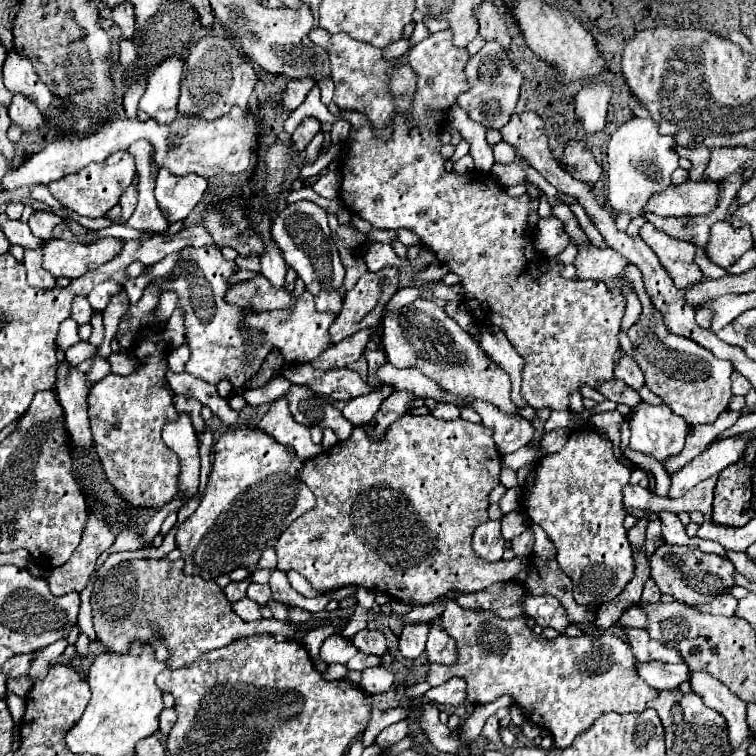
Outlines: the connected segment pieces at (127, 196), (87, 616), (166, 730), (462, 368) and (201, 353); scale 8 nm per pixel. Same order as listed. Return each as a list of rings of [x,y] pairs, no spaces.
[[[131,184],[126,192],[120,198],[120,206],[122,208],[121,218],[122,221],[127,221],[133,214],[137,204],[137,186]]]
[[[93,575],[90,577],[85,589],[80,593],[80,614],[78,614],[78,626],[80,626],[80,632],[84,632],[90,642],[96,642],[96,634],[94,634],[94,628],[92,628],[92,608],[90,608],[90,595],[94,586]]]
[[[174,708],[164,710],[164,712],[160,714],[160,732],[162,732],[162,736],[168,736],[168,734],[170,734],[174,722],[176,722],[176,712],[174,712]]]
[[[418,298],[412,304],[388,314],[382,320],[382,346],[392,366],[416,366],[424,376],[432,378],[444,392],[456,396],[456,406],[470,406],[470,398],[494,404],[510,416],[518,414],[518,406],[510,402],[510,380],[504,370],[492,370],[484,352],[464,332],[438,302]]]
[[[202,246],[202,248],[182,248],[180,262],[170,272],[170,280],[164,280],[158,284],[162,292],[176,292],[178,294],[178,308],[184,310],[184,336],[186,346],[190,348],[190,360],[186,362],[186,372],[208,382],[218,384],[220,380],[228,380],[234,390],[246,388],[252,376],[258,374],[262,362],[272,350],[278,350],[282,360],[290,366],[298,366],[304,362],[312,362],[322,350],[330,346],[328,340],[328,326],[334,322],[334,314],[324,314],[314,310],[314,300],[310,292],[304,292],[296,306],[292,310],[268,310],[268,312],[254,312],[248,308],[240,308],[234,304],[228,304],[224,300],[224,292],[232,288],[234,284],[230,278],[238,272],[236,264],[230,260],[224,260],[220,254],[220,248],[216,246]]]

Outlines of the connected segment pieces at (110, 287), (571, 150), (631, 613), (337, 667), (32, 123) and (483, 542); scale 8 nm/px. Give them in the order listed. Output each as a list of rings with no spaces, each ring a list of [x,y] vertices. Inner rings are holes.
[[[110,280],[95,286],[94,290],[88,294],[87,300],[94,310],[105,310],[112,297],[120,292],[122,292],[120,286]]]
[[[570,142],[564,150],[562,166],[566,172],[570,172],[576,180],[596,184],[602,176],[602,166],[596,164],[592,152],[584,148],[582,142]]]
[[[632,606],[632,608],[628,608],[622,616],[620,616],[620,620],[616,622],[616,626],[620,626],[620,628],[646,628],[646,614],[640,610],[640,608],[636,608],[636,606]]]
[[[330,664],[326,671],[320,673],[320,675],[327,681],[341,680],[347,675],[347,668],[342,664]]]
[[[16,94],[12,98],[12,104],[8,108],[10,120],[22,130],[22,132],[34,132],[44,126],[44,118],[38,112],[38,108],[22,94]]]
[[[486,520],[474,530],[472,536],[472,550],[476,552],[478,558],[486,562],[498,562],[502,560],[504,552],[504,538],[500,532],[502,520]]]

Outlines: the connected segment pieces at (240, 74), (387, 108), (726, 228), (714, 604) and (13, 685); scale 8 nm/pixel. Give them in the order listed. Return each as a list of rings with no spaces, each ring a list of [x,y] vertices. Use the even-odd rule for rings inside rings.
[[[210,34],[192,48],[184,64],[178,112],[180,116],[204,116],[204,120],[218,120],[234,106],[248,110],[248,100],[252,96],[254,84],[256,72],[250,66],[248,58],[230,42],[230,38]]]
[[[317,27],[313,28],[308,36],[314,44],[320,44],[330,54],[332,80],[336,84],[334,104],[340,110],[360,110],[370,118],[374,128],[384,128],[394,108],[390,98],[390,88],[388,88],[388,74],[394,70],[398,60],[386,62],[382,58],[380,48],[374,48],[366,42],[358,42],[348,34],[330,35],[326,30]]]
[[[716,222],[710,228],[710,240],[706,244],[706,256],[710,262],[728,268],[732,266],[746,250],[754,246],[748,226],[734,230],[730,222]]]
[[[726,594],[704,606],[696,606],[696,608],[702,612],[708,612],[708,614],[714,614],[714,616],[736,616],[736,604],[738,604],[738,600],[730,594]]]
[[[22,676],[22,678],[14,678],[14,680],[8,680],[6,686],[8,686],[8,690],[12,690],[16,696],[22,696],[22,698],[24,698],[24,696],[30,692],[30,688],[32,688],[30,680],[26,680],[24,676]]]

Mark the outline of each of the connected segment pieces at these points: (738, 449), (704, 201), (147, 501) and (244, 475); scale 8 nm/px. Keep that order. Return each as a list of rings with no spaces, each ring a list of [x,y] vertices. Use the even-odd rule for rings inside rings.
[[[744,432],[740,436],[710,444],[708,450],[704,450],[700,456],[696,456],[692,462],[688,462],[682,470],[678,470],[670,476],[672,484],[668,490],[668,498],[684,496],[698,482],[702,482],[714,474],[720,474],[726,466],[730,466],[732,462],[736,462],[742,456],[746,442],[752,436],[754,436],[754,432]]]
[[[684,182],[680,186],[668,186],[664,192],[654,194],[646,212],[658,216],[706,216],[712,212],[720,198],[720,182]]]
[[[144,328],[134,338],[134,354],[140,360],[136,374],[108,374],[92,386],[88,394],[90,428],[98,458],[116,496],[134,508],[160,508],[176,494],[180,472],[178,456],[160,438],[162,426],[178,414],[172,406],[172,390],[164,378],[168,344],[160,332]]]
[[[236,428],[232,432],[226,432],[216,444],[214,444],[214,460],[212,460],[212,472],[208,476],[206,492],[202,496],[202,502],[198,510],[186,518],[178,530],[176,530],[176,548],[182,554],[182,560],[186,562],[184,572],[188,576],[200,576],[204,580],[216,580],[222,574],[230,574],[236,568],[256,568],[260,554],[274,546],[280,534],[306,510],[314,506],[314,494],[308,490],[308,486],[300,480],[298,468],[302,466],[302,460],[298,456],[284,450],[282,444],[278,444],[274,438],[270,438],[264,432],[258,432],[256,428]]]

